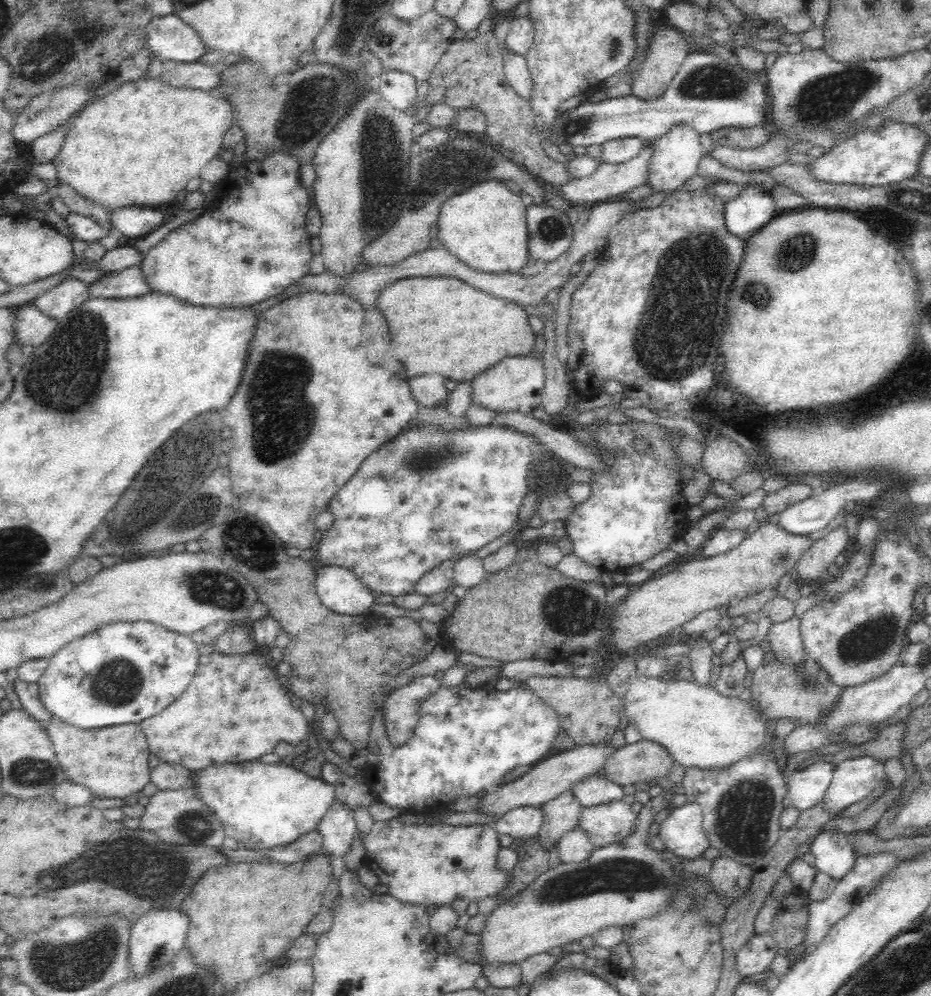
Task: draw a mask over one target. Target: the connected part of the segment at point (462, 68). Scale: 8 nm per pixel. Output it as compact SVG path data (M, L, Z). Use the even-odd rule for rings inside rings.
M493 29L485 33L478 32L474 38L453 40L428 80L427 102L429 106L444 102L457 111L480 109L486 117L483 136L488 137L490 143L502 150L508 158L537 176L544 185L560 186L568 182L570 177L564 163L550 159L544 152L536 133L531 104L514 90L506 76L505 67L502 48Z

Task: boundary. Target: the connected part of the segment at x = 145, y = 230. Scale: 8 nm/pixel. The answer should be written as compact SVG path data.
M126 207L114 209L111 213L111 226L122 232L125 238L141 238L156 230L166 220L160 210L146 207Z

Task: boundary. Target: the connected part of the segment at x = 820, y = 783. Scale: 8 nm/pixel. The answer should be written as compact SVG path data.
M818 761L806 770L795 771L788 777L787 805L799 812L819 804L829 788L834 772L834 762Z

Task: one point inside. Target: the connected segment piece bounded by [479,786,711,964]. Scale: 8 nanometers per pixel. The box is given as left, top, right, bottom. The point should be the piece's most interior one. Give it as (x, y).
(619, 884)

